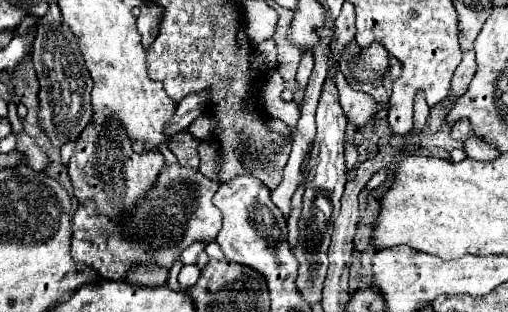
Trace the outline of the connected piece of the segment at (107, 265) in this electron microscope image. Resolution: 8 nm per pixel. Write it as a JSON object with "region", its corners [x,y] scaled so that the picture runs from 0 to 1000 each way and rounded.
{"region":[[[352,522],[321,535],[317,561],[293,619],[262,676],[258,708],[238,728],[222,728],[207,689],[191,689],[183,651],[157,654],[144,689],[140,824],[152,856],[187,856],[203,894],[234,901],[246,881],[246,843],[262,830],[285,830],[285,843],[309,843],[337,856],[344,824],[384,772],[419,772],[435,734],[435,683],[415,651],[431,580],[400,567],[392,548],[372,548]]]}

